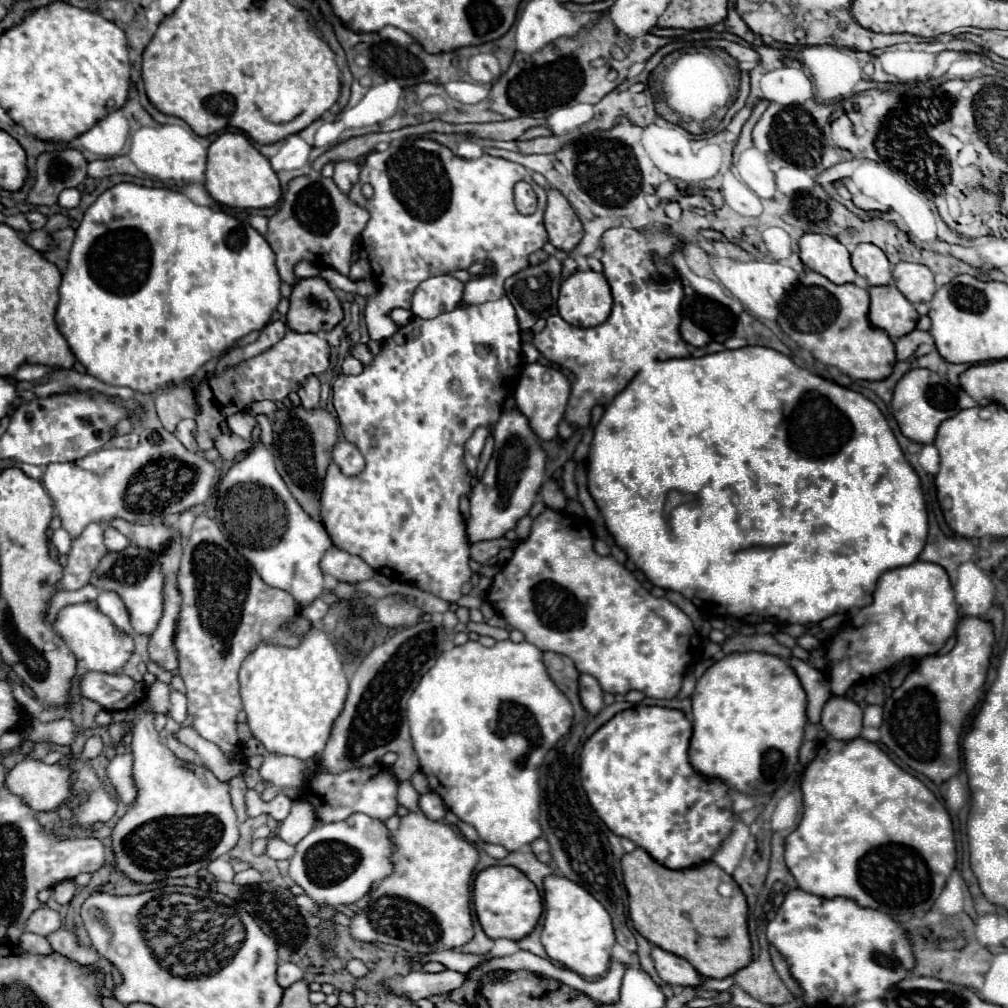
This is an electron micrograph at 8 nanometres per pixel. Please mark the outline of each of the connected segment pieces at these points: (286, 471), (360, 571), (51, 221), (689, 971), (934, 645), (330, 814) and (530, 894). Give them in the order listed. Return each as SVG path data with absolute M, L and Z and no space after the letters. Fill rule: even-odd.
M284 402L274 414L274 442L272 454L276 460L278 474L284 478L292 496L298 504L314 518L320 520L320 490L328 464L332 462L332 448L338 442L338 420L322 406L314 410L306 410L302 406L294 406Z
M328 548L320 560L324 574L334 576L340 582L362 582L376 576L376 570L370 568L360 556L352 556L340 548Z
M58 213L48 219L45 229L48 232L53 232L54 230L67 228L68 226L70 226L69 219L64 215Z
M658 946L652 948L652 958L656 964L658 976L664 982L674 986L694 986L694 988L702 984L702 976L696 972L696 968L688 960L678 958Z
M916 560L910 566L894 568L890 572L884 572L878 580L878 588L874 592L874 602L854 614L854 622L850 622L844 630L840 630L830 642L828 642L828 674L830 674L830 688L832 694L844 696L848 688L852 688L858 682L866 682L868 678L876 676L882 670L888 670L896 662L900 662L906 656L926 656L936 654L942 650L946 640L954 634L958 622L958 604L954 604L954 590L950 584L950 578L946 570L940 564L922 562Z
M372 764L370 768L350 768L346 772L326 772L322 766L316 766L308 772L308 778L300 790L300 798L306 800L320 822L338 822L348 818L354 812L364 812L376 820L388 820L398 810L398 780L392 774L390 766Z
M492 866L482 870L474 880L474 910L488 938L510 938L518 942L536 928L542 914L542 898L538 888L518 868Z

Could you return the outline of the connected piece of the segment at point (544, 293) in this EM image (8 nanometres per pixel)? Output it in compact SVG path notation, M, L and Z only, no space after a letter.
M550 256L548 260L544 260L536 266L528 266L524 272L518 272L506 280L506 296L512 300L512 304L516 308L520 328L534 326L536 320L548 318L552 314L552 310L554 310L554 314L558 314L558 306L556 306L558 288L560 288L558 278L562 278L562 260L556 256Z

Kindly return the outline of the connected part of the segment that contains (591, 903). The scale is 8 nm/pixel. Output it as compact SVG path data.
M550 874L544 880L544 908L542 944L546 954L580 976L604 976L616 942L612 918L606 908L602 908L602 904L582 886L556 874Z

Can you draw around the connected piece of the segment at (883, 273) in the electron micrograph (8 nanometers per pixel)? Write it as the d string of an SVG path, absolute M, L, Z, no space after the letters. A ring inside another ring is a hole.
M858 244L852 252L852 266L868 280L868 286L884 286L892 282L892 266L886 254L874 244Z

